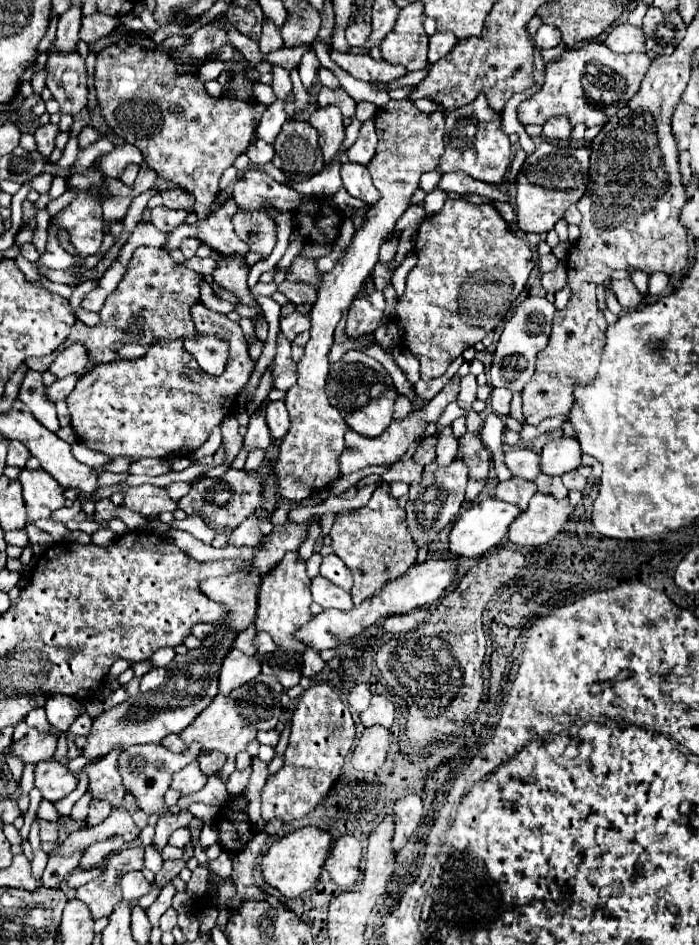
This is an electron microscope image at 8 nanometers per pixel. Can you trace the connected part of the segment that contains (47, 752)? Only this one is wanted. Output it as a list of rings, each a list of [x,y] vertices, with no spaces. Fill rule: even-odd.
[[[51,725],[47,733],[39,733],[39,729],[31,727],[29,733],[13,743],[13,753],[21,755],[23,763],[39,763],[55,755],[57,749],[57,729]]]

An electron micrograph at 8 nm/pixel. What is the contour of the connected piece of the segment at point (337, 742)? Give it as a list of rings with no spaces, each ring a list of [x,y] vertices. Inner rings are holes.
[[[325,683],[303,691],[291,717],[291,737],[285,751],[285,765],[267,777],[261,791],[261,813],[265,823],[281,819],[289,823],[311,813],[339,779],[345,757],[355,739],[355,721],[337,691]]]

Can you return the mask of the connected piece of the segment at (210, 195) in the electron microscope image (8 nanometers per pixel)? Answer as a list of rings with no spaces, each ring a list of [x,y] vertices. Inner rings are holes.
[[[111,45],[97,53],[95,91],[109,127],[127,143],[137,145],[159,177],[195,195],[195,215],[197,221],[203,221],[217,199],[223,171],[253,141],[255,123],[265,105],[229,97],[211,99],[205,85],[193,77],[195,69],[177,79],[173,71],[175,65],[167,53],[151,53],[137,45],[121,51]]]

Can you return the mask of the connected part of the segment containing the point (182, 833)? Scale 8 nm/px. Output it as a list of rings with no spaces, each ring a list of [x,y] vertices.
[[[181,827],[181,829],[173,831],[173,833],[171,833],[171,837],[169,837],[169,845],[179,847],[179,849],[183,849],[189,841],[191,841],[191,833],[189,833],[189,829],[187,829],[187,827]]]

